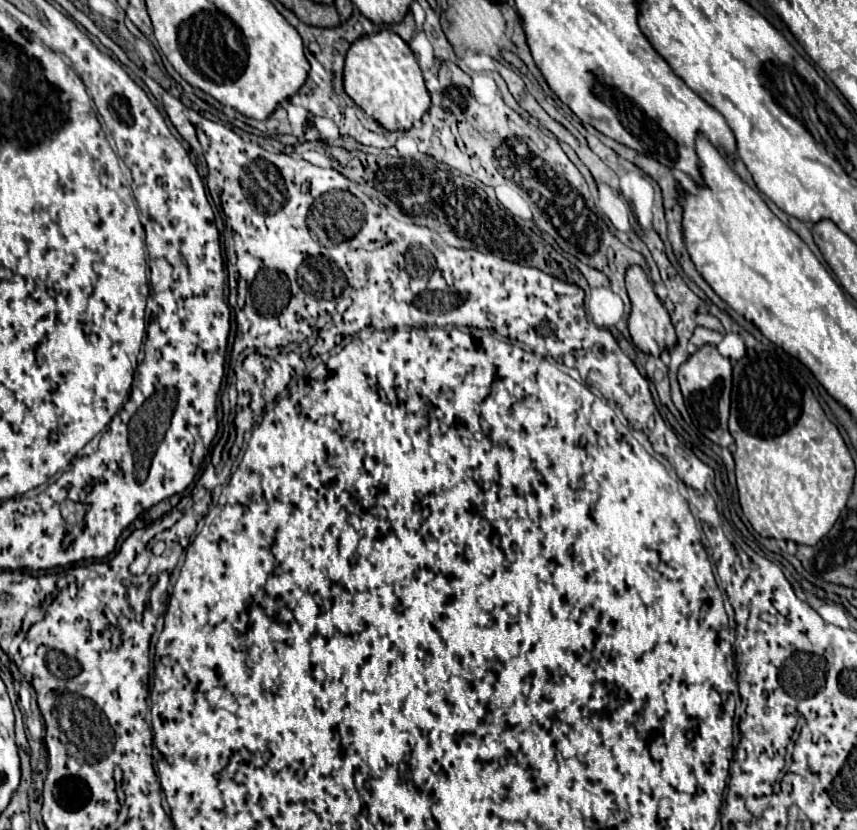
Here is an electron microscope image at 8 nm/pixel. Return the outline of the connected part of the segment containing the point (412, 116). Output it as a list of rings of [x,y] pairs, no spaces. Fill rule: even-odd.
[[[392,31],[366,35],[348,49],[344,89],[368,117],[388,131],[408,131],[430,107],[430,93],[424,85],[424,77],[412,49]]]

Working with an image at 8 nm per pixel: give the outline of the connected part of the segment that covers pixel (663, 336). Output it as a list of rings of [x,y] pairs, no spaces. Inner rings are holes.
[[[632,265],[626,271],[626,289],[628,289],[628,297],[632,301],[632,313],[628,317],[630,337],[642,353],[660,357],[662,351],[670,351],[676,345],[676,333],[670,323],[670,315],[668,315],[666,307],[662,305],[662,301],[658,299],[658,295],[654,293],[652,281],[646,277],[646,273],[638,265]]]

